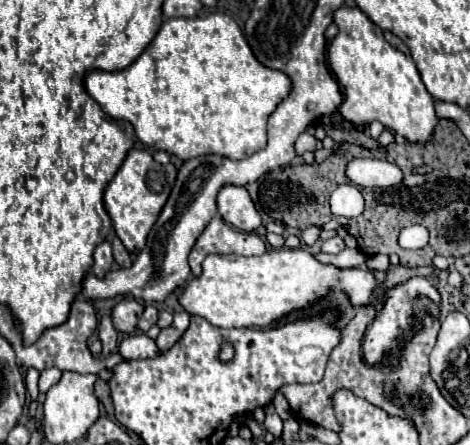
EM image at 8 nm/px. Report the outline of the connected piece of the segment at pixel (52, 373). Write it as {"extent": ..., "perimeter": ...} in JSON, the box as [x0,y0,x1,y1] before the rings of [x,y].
{"extent":[39,369,61,393],"perimeter":[[[43,369],[41,371],[41,377],[39,377],[39,391],[41,393],[47,393],[47,389],[51,387],[51,385],[55,385],[57,381],[59,381],[59,377],[61,377],[61,371],[59,369]]]}

